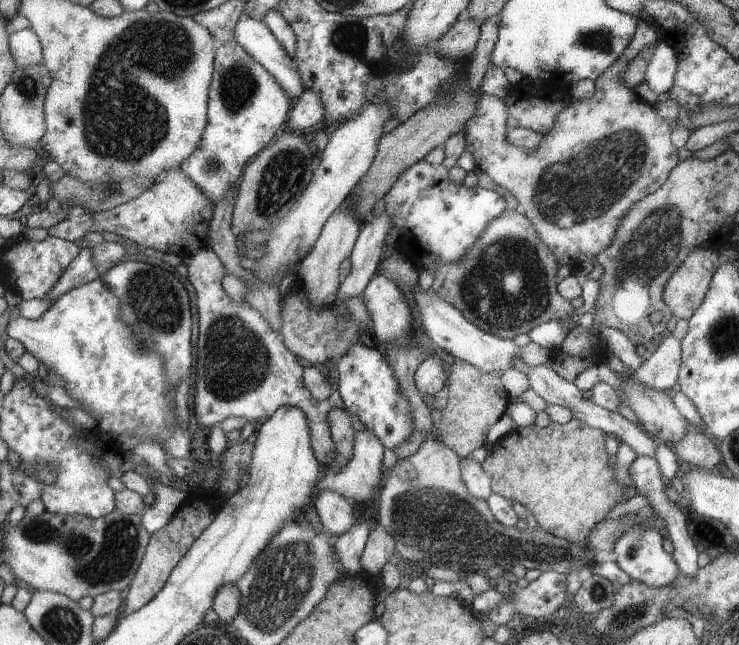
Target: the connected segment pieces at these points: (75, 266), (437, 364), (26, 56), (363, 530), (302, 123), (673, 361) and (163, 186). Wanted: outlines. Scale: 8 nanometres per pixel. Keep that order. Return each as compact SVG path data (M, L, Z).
M91 244L88 248L79 250L78 256L67 264L66 271L59 276L59 280L55 282L53 288L49 288L46 296L55 301L63 292L90 282L98 277L99 270L93 265L92 257L90 254Z
M429 354L413 372L414 384L417 390L422 395L434 396L436 395L443 386L447 383L447 378L443 371L443 361L440 361L436 355Z
M29 28L12 31L8 35L7 44L15 65L33 66L41 63L39 40Z
M361 519L359 522L354 520L347 532L333 538L332 544L335 556L341 562L344 575L357 574L357 570L362 570L359 558L365 547L365 542L367 542L367 536L371 532L369 528L371 527L369 527L366 520Z
M304 89L289 112L287 122L289 129L293 129L293 132L305 132L313 129L321 121L321 96Z
M668 334L658 346L650 349L646 360L630 372L630 378L646 388L669 392L678 378L680 341Z
M178 167L162 171L155 178L157 180L150 188L127 203L93 214L70 212L59 224L47 229L47 236L75 242L92 232L108 232L143 248L177 255L181 260L201 246L207 246L212 203Z

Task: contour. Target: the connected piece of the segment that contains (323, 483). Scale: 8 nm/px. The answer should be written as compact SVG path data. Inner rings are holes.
M365 428L353 432L352 448L352 458L341 468L343 472L339 472L339 474L336 475L330 473L322 474L316 482L316 491L331 490L331 492L337 492L339 496L343 496L343 498L347 498L347 500L351 502L364 504L375 494L376 489L379 487L377 482L381 482L383 478L383 449L381 442L375 438L375 434L371 434L371 432Z

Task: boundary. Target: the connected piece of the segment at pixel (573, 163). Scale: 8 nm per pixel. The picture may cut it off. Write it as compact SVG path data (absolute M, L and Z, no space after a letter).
M638 20L637 31L626 51L594 81L593 96L570 99L568 106L556 115L555 123L543 135L544 140L537 149L515 147L507 141L508 109L503 99L486 93L481 93L474 114L463 126L464 151L472 154L475 170L487 173L498 189L514 196L519 211L531 222L559 265L569 265L571 270L580 264L580 254L594 258L604 251L615 238L619 220L630 211L630 207L658 191L677 165L677 148L669 140L667 122L635 94L634 88L627 88L619 80L625 64L645 46L657 41L657 32L645 20Z

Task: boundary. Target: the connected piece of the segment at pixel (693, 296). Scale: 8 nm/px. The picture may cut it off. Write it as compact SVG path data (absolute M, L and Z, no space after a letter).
M695 248L692 249L690 255L677 268L674 274L668 280L662 292L662 300L671 308L671 313L675 319L687 321L696 311L706 297L706 292L710 287L710 280L714 277L714 273L718 271L721 262L719 254L709 249Z

